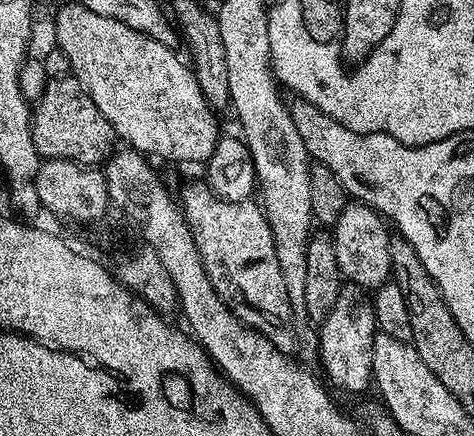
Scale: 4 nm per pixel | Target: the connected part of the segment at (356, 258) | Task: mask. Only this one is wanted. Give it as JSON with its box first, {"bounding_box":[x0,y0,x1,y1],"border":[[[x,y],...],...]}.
{"bounding_box":[331,201,392,289],"border":[[[350,201],[342,209],[338,221],[331,228],[332,244],[341,276],[349,283],[365,289],[375,289],[389,282],[392,274],[390,265],[390,227],[383,215],[359,201]]]}

